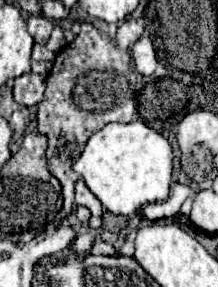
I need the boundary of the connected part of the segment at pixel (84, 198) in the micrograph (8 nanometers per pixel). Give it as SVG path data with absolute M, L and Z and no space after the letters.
M82 179L76 183L76 205L88 207L94 217L100 217L100 215L102 215L102 205L100 205L100 201L90 193L90 189L86 187L86 183L84 183Z

